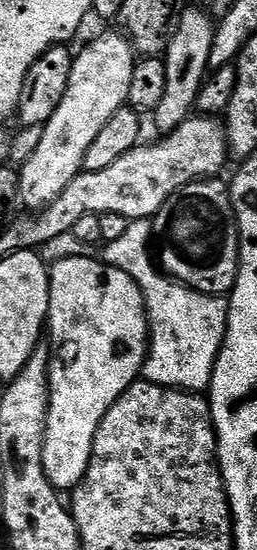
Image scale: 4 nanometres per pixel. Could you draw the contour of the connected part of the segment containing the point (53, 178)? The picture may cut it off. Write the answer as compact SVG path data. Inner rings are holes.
M116 33L101 34L94 42L87 43L81 51L79 49L76 51L71 68L71 80L67 80L67 92L59 108L55 108L55 116L51 116L51 120L45 123L43 141L39 143L39 148L35 148L35 156L31 156L31 160L27 160L19 170L21 175L20 201L24 205L26 202L29 205L26 207L30 211L36 212L42 206L52 204L59 196L59 192L63 192L63 188L67 188L67 184L71 184L71 180L75 180L75 176L82 173L87 148L91 148L95 136L103 132L103 124L107 124L107 120L111 120L111 116L115 116L115 112L122 110L129 101L135 51L132 42L124 33Z

